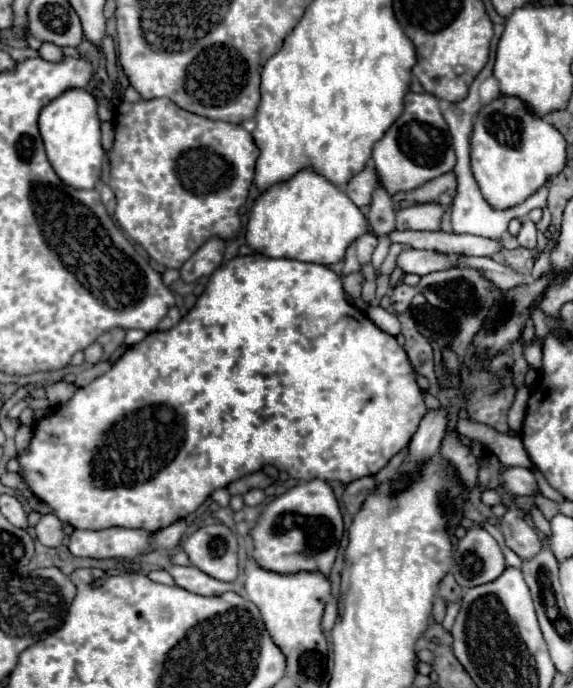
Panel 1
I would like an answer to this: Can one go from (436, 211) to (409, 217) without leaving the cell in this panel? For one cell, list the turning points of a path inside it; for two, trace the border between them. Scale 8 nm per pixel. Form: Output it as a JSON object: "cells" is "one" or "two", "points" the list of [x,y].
{"cells":"one","points":[[423,216]]}

